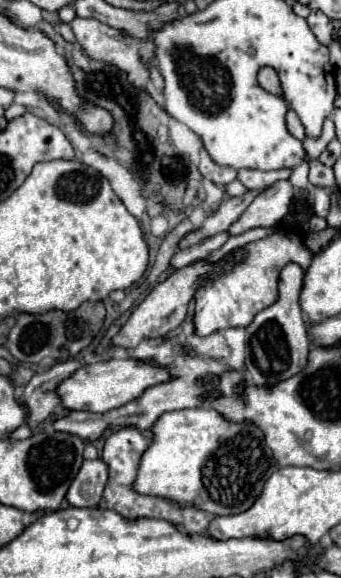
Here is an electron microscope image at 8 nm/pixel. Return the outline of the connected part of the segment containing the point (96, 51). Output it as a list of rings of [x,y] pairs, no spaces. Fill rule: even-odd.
[[[76,17],[72,23],[70,23],[74,35],[76,35],[76,41],[84,47],[84,51],[88,53],[88,57],[92,59],[98,59],[98,61],[104,61],[104,63],[110,63],[110,65],[116,65],[118,69],[122,69],[126,75],[128,75],[128,81],[134,85],[134,87],[140,87],[140,89],[146,89],[146,81],[148,81],[148,69],[146,69],[146,63],[152,61],[154,57],[154,43],[152,39],[148,41],[140,41],[140,39],[134,39],[134,37],[124,37],[118,29],[106,25],[106,23],[100,23],[98,19],[84,19],[84,17]]]

